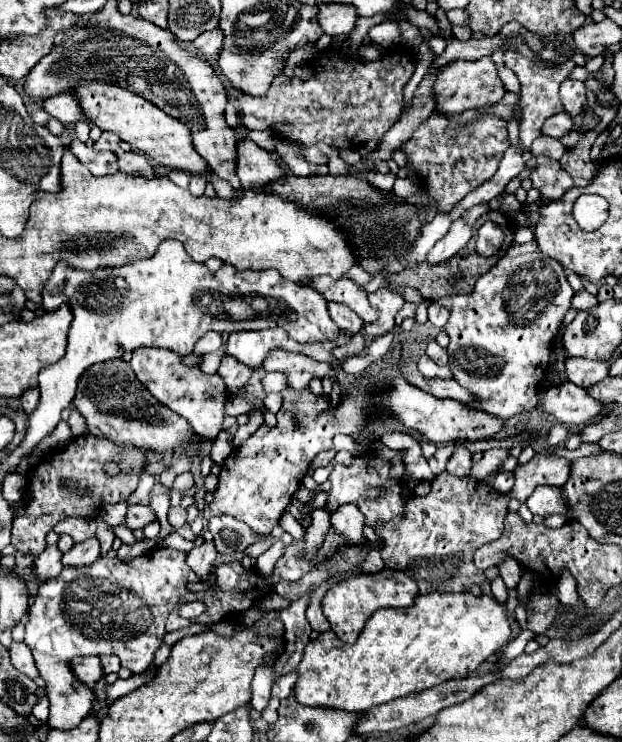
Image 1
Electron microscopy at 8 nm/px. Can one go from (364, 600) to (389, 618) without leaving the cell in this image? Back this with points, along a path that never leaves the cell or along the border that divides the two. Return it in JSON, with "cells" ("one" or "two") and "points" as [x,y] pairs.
{"cells":"two","points":[[330,630],[341,641],[353,644],[362,633],[365,623],[373,616],[374,612],[377,612],[377,609],[412,607],[418,594]]}

